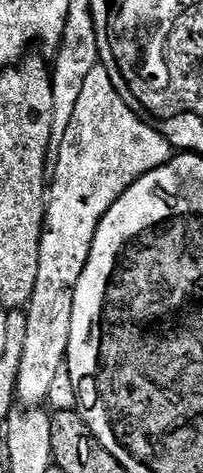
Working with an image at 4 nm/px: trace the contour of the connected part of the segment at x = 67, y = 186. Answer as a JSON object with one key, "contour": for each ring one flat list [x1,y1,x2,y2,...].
{"contour":[[102,64,88,73,79,100,76,101,74,118,68,124,65,134,60,135,59,145,55,150,51,183,47,188,45,228,41,232,39,276,35,280,35,292,30,296,27,307,26,339,23,341,23,356,17,382,16,401,27,408,40,407,48,399,59,366,65,364,67,340,71,336,73,289,75,284,79,284,79,276,83,276,83,268,87,264,87,256,91,252,91,244,103,216,109,211,111,204,115,204,115,200,119,200,119,196,123,196,123,192,127,192,131,184,135,184,135,180,165,165,175,154,173,147,156,125,152,130,145,130,145,120,141,116,133,118,134,107,125,103,125,98,117,91,111,75,111,70]]}

